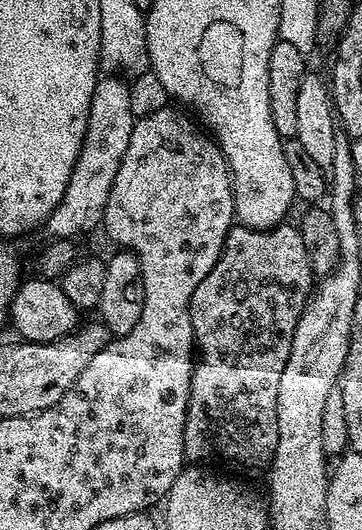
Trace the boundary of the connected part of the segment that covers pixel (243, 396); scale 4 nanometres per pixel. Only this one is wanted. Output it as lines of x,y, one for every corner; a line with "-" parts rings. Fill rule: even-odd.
281,223
272,229
250,229
246,225
233,224
218,263
214,263
210,275
206,275
206,279
202,279
202,283
194,287
194,295
190,299
188,310
192,320
192,330
196,336
195,352
198,356
195,358
192,370
188,418
184,428
184,456
189,462
221,461
224,465
237,465
240,469
267,470
274,459
274,451
278,447
278,383
282,383
282,371
286,367
286,359
290,359
296,324
308,305
308,298
314,292
314,274
310,267
310,259
306,255
306,243
302,243
299,228
295,224
288,224

